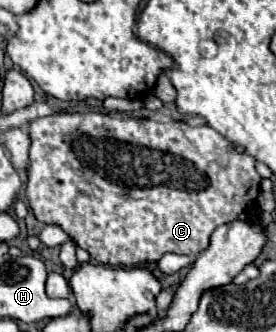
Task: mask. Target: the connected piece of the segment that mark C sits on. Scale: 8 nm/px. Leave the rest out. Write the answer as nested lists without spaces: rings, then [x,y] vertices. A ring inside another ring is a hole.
[[[60,112],[56,116],[46,116],[46,118],[34,118],[30,122],[30,168],[28,168],[28,182],[26,182],[26,198],[28,204],[36,216],[38,222],[44,224],[56,224],[60,226],[80,248],[88,250],[90,256],[108,266],[138,266],[138,264],[148,264],[154,266],[162,254],[174,252],[174,254],[184,254],[190,258],[196,258],[200,252],[208,248],[210,234],[226,224],[236,220],[248,206],[248,202],[256,200],[260,192],[260,174],[254,168],[254,158],[244,152],[242,146],[232,146],[222,134],[216,134],[208,124],[192,128],[184,122],[158,122],[158,120],[134,120],[134,118],[122,118],[122,116],[112,116],[112,114],[98,114],[98,112]]]

